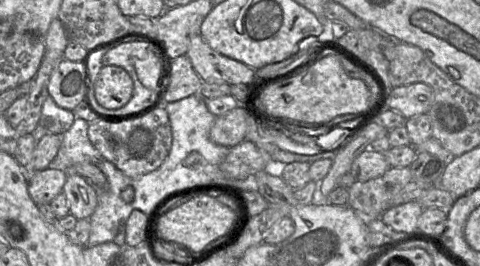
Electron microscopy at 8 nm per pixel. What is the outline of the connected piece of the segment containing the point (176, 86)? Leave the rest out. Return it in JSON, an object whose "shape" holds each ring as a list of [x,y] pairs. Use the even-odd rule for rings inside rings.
{"shape":[[[187,55],[174,58],[169,64],[161,103],[176,102],[192,95],[198,95],[202,83]]]}

